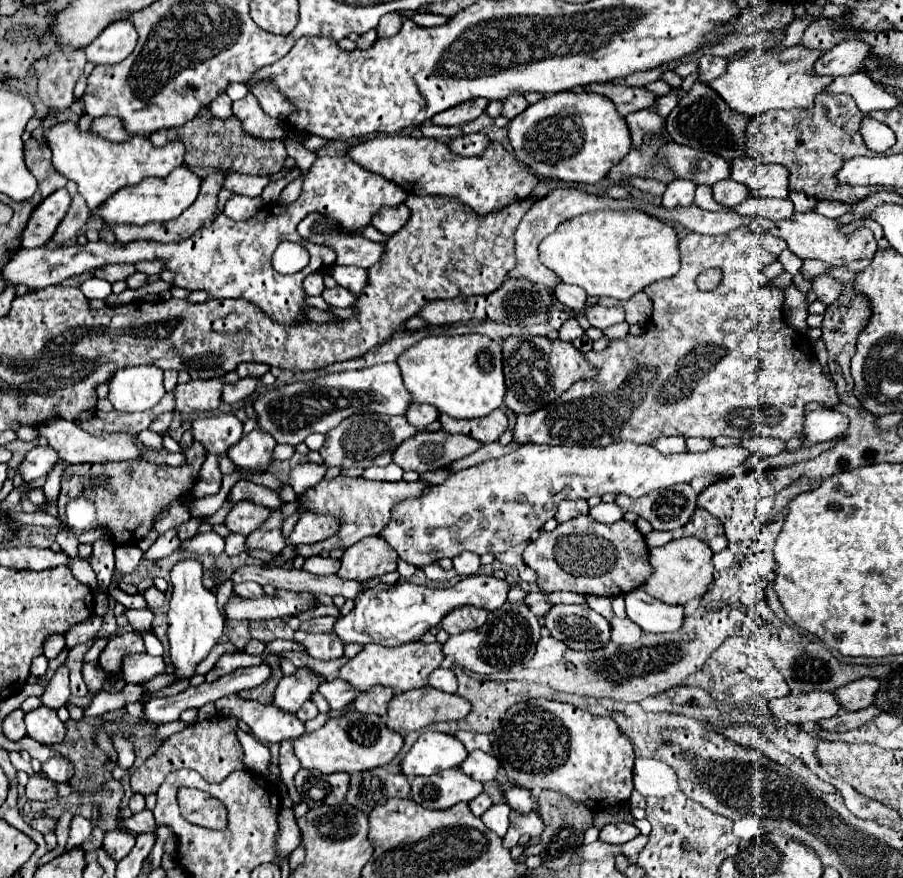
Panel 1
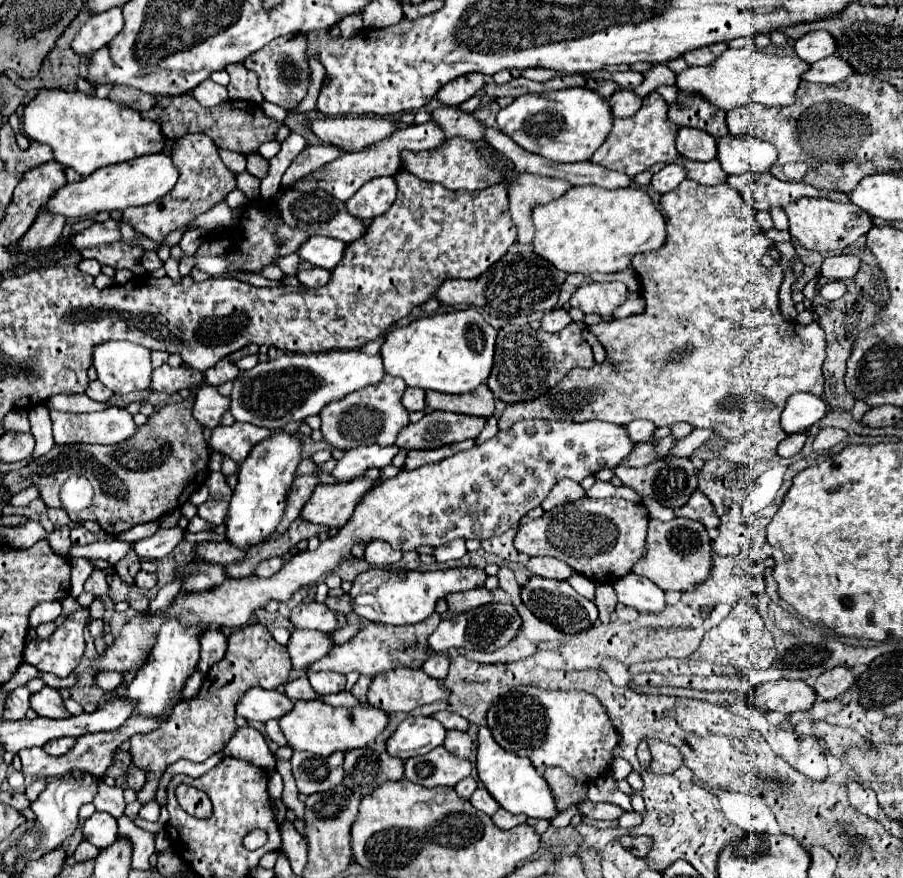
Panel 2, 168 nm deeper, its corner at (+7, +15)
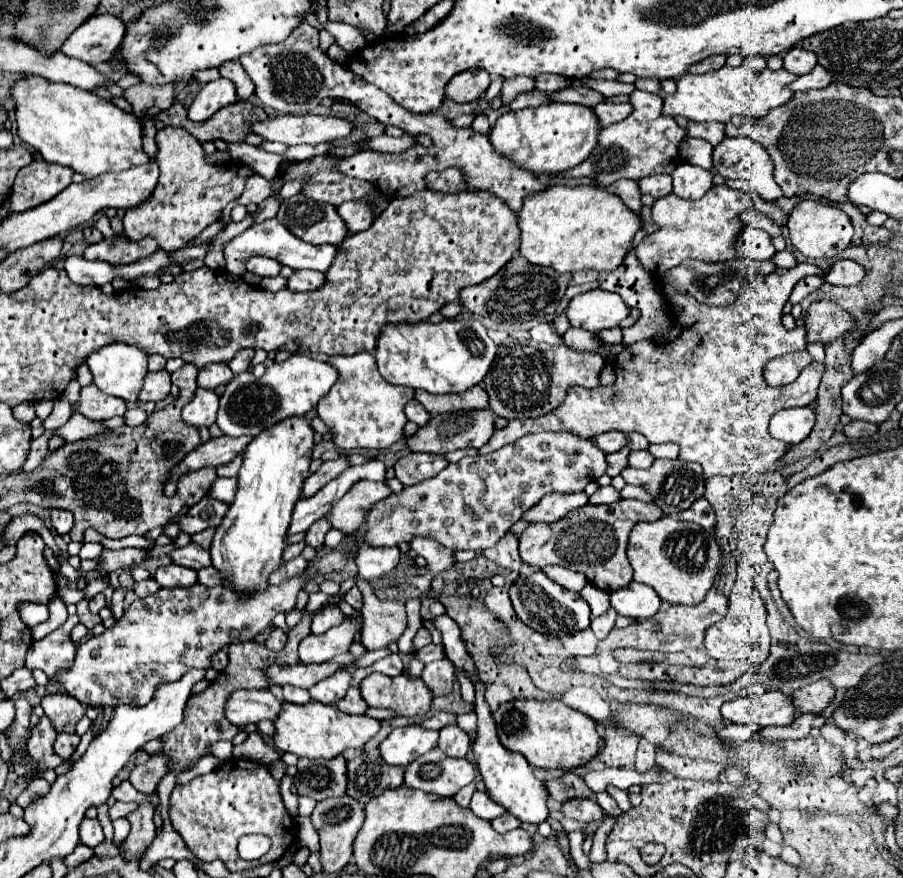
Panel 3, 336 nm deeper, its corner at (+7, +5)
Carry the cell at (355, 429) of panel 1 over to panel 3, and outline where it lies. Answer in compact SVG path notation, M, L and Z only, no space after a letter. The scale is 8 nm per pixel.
M357 352L353 356L329 356L327 362L333 364L333 368L339 372L339 378L337 378L337 386L333 386L333 390L329 390L329 394L325 394L325 398L321 398L321 402L317 404L317 412L323 418L323 422L329 426L333 434L333 442L341 450L389 448L395 442L399 442L403 438L403 426L407 422L403 408L413 398L413 392L407 386L393 386L385 382L377 370L375 356L371 352Z

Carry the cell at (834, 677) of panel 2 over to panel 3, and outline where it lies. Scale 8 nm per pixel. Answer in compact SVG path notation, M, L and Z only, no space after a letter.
M827 680L821 682L813 682L801 690L795 690L791 694L793 706L797 708L797 712L811 712L811 714L821 714L829 702L833 700L835 690Z

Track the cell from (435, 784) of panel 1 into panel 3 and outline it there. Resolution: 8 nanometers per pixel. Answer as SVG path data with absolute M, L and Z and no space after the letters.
M439 748L413 760L405 768L405 784L439 796L455 796L475 778L475 766L467 758L449 758Z

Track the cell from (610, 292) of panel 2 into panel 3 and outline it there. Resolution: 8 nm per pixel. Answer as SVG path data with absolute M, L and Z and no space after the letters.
M595 288L573 296L565 314L573 328L601 332L619 326L619 322L629 316L629 306L625 306L619 294Z

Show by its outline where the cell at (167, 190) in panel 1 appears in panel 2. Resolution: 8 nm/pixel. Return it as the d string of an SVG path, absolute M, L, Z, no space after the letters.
M161 152L161 154L139 156L129 162L99 168L97 172L93 172L87 178L81 178L79 182L65 184L65 188L61 188L53 196L53 200L47 202L45 208L69 218L87 218L97 212L113 212L113 210L123 212L125 208L145 206L167 196L177 184L177 180L179 180L179 172L167 154Z

